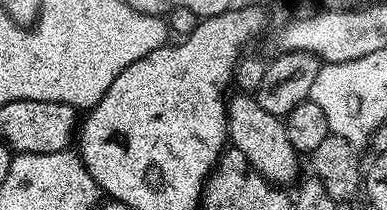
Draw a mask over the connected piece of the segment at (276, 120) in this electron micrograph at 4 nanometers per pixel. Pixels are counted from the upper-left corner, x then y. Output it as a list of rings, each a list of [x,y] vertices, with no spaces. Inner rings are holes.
[[[239,91],[234,95],[235,98],[227,101],[228,142],[249,159],[252,167],[266,181],[280,187],[290,186],[290,181],[299,173],[301,157],[296,153],[293,143],[289,143],[284,118],[269,115],[269,111],[264,111],[261,103],[257,103],[257,99],[252,94]]]

